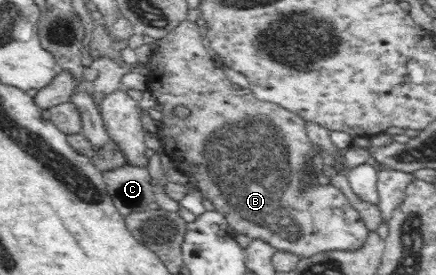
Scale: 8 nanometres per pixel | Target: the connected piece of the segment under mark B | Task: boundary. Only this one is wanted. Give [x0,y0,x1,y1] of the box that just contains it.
[147,17,369,258]

